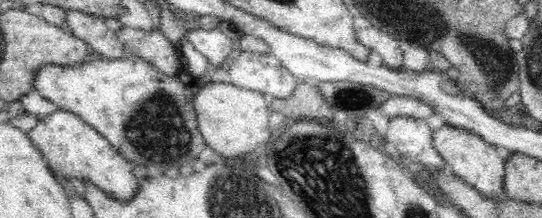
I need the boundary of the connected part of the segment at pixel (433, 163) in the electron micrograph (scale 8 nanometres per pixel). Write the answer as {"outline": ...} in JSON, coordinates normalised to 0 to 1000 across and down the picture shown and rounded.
{"outline":[[[725,537],[716,560],[707,647],[720,683],[732,683],[747,729],[777,757],[777,794],[825,775],[819,729],[799,656],[799,564],[764,537]]]}

